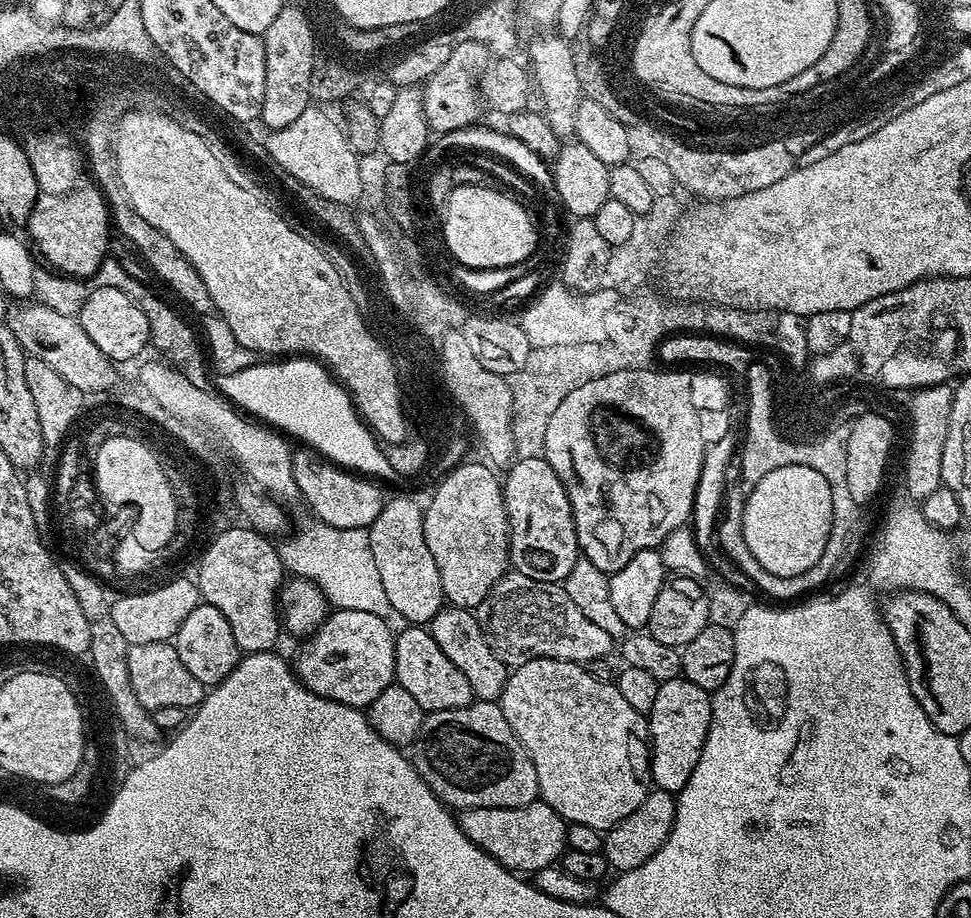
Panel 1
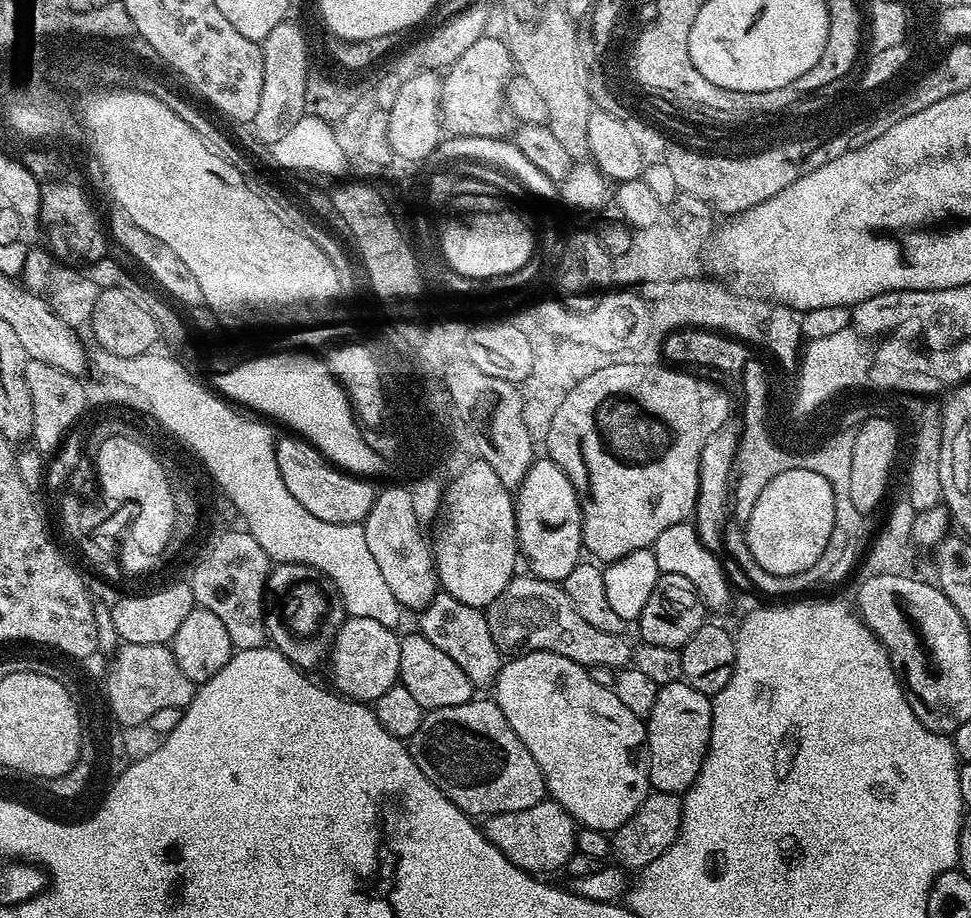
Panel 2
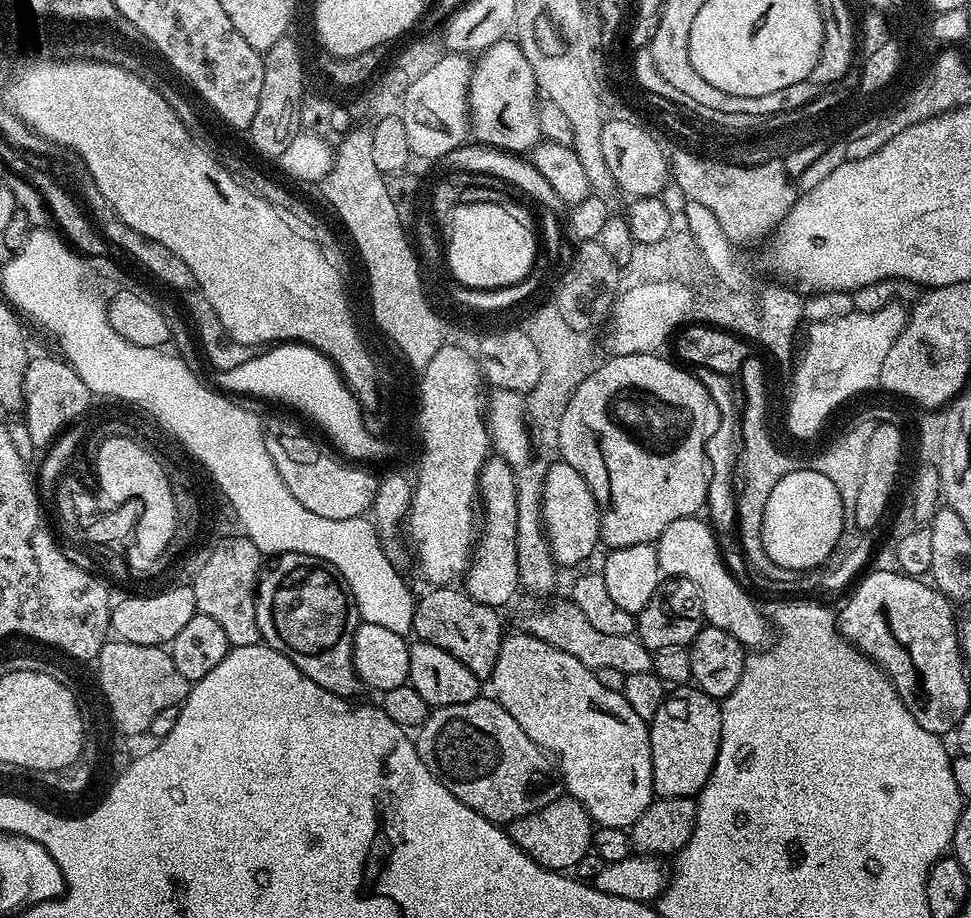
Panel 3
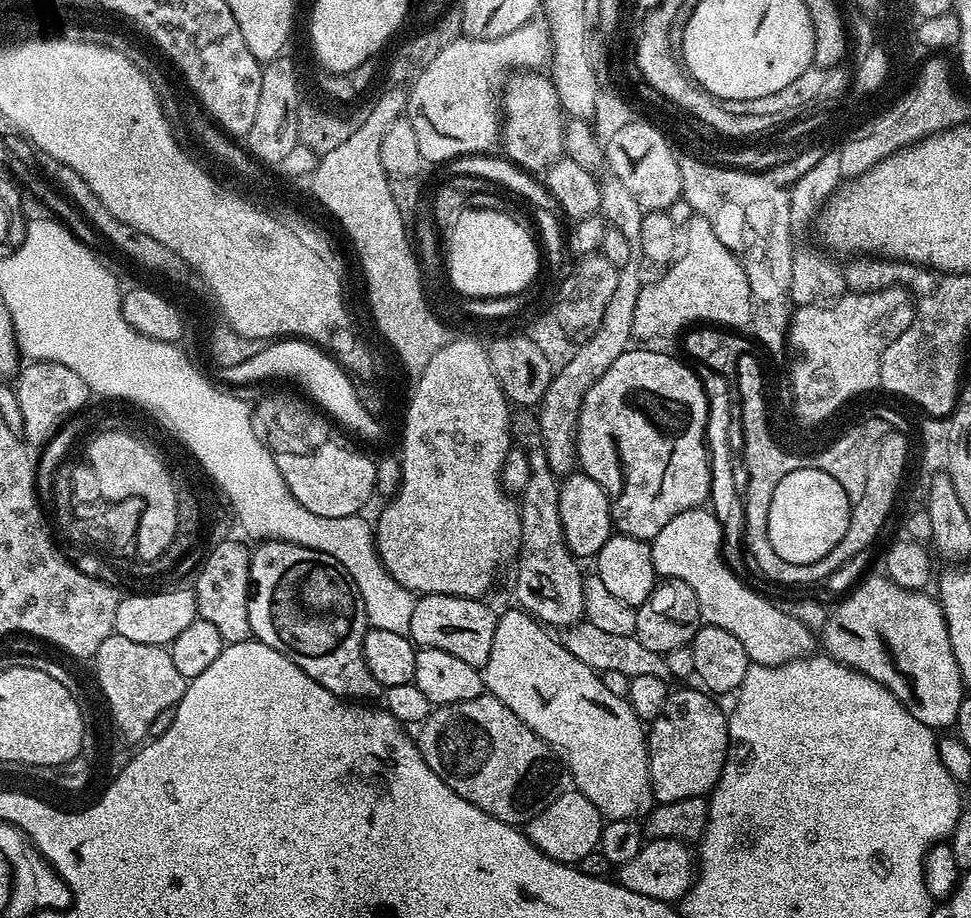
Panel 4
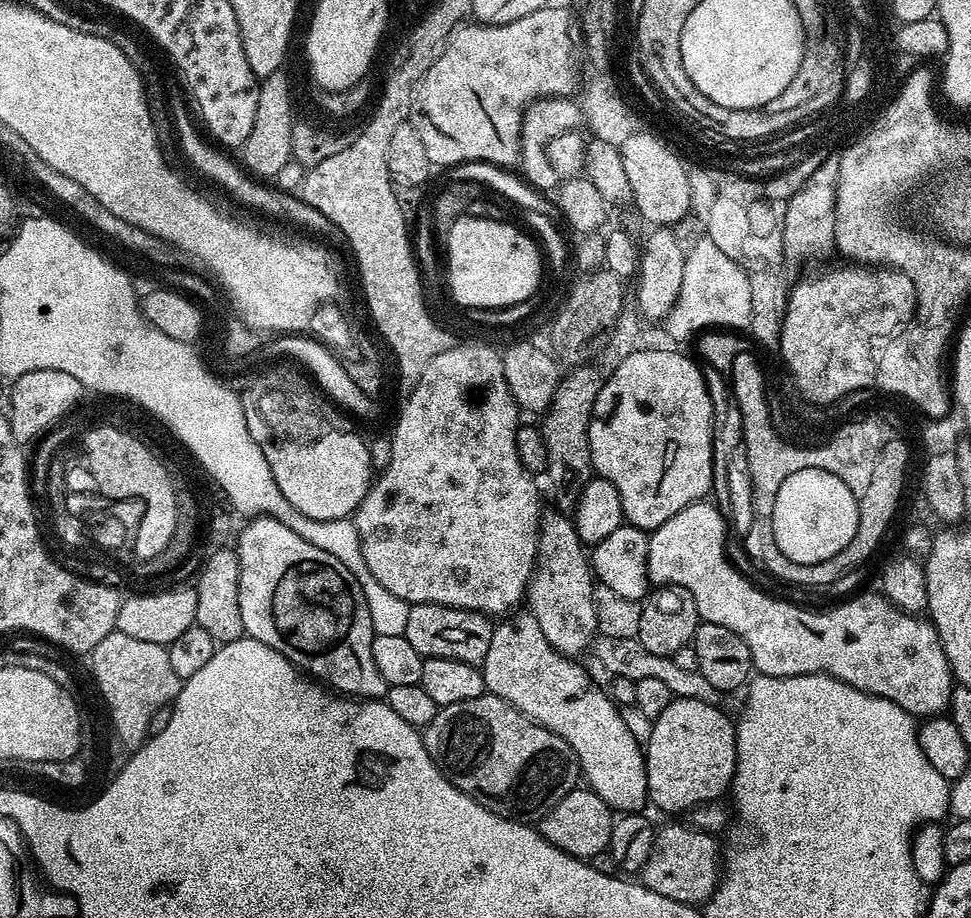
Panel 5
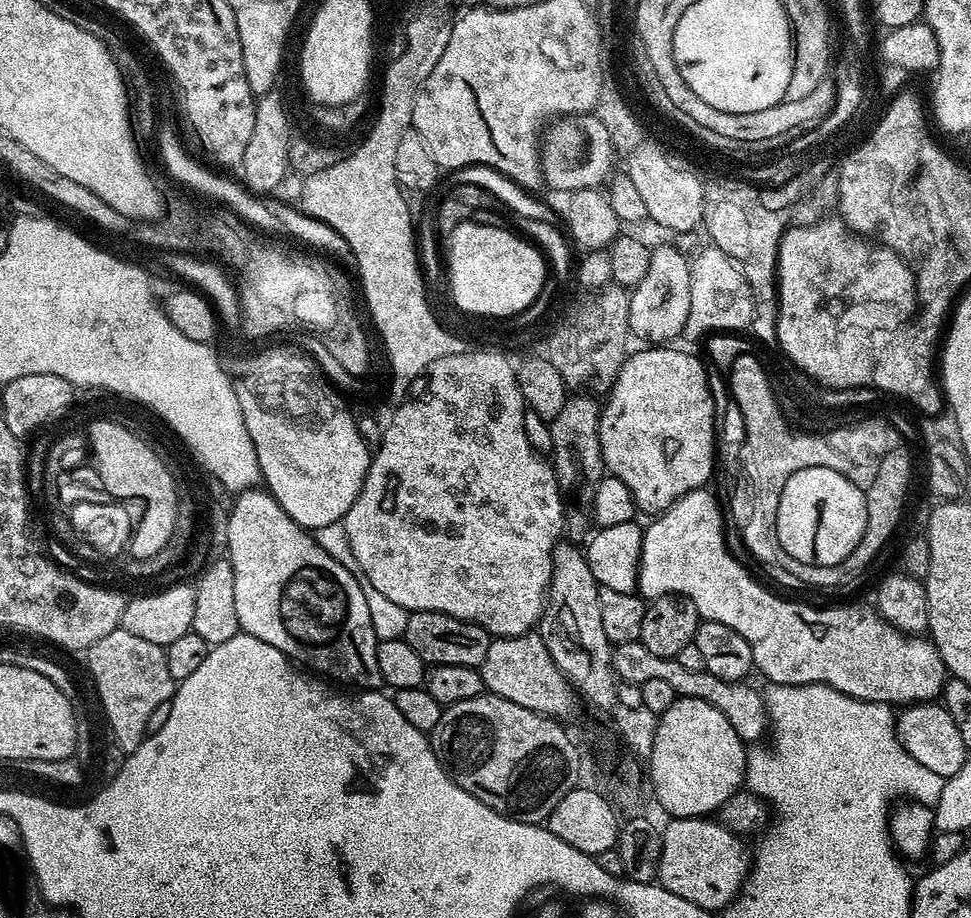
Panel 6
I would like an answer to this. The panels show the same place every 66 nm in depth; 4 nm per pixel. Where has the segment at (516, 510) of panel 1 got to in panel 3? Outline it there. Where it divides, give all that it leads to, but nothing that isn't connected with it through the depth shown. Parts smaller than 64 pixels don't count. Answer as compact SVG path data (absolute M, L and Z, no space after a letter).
M557 459L548 467L540 499L540 517L544 519L552 556L561 569L572 568L590 559L596 544L601 543L600 505L596 503L596 496L586 478L565 460Z

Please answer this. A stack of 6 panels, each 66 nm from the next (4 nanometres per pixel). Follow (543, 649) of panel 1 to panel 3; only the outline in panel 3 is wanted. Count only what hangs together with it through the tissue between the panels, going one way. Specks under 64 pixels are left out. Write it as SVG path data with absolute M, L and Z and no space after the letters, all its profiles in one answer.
M567 599L564 600L558 601L557 604L548 604L552 602L537 603L540 604L537 608L532 608L525 614L524 624L522 624L523 631L542 642L550 642L554 646L558 646L558 650L566 650L566 654L574 654L574 658L578 658L578 662L582 662L587 668L593 670L602 666L611 666L613 670L622 670L625 676L652 671L652 652L640 639L635 635L602 634L602 630L590 626L589 620L582 614L582 610L578 610L576 604L569 602Z

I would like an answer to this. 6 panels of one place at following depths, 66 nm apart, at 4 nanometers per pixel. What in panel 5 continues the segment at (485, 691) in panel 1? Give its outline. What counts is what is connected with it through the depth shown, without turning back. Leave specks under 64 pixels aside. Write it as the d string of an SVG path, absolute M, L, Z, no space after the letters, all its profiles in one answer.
M413 604L403 636L425 658L450 658L480 666L486 658L486 650L490 650L493 627L493 621L483 612L471 612L441 604Z

